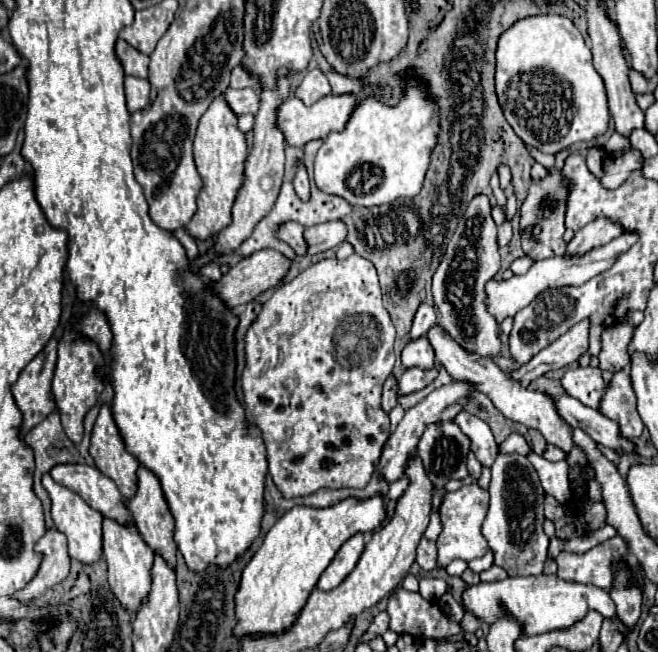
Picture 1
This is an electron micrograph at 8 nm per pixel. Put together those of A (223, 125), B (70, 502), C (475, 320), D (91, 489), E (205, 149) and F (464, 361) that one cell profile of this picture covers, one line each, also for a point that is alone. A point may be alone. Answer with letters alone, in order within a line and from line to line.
A E
B
C
D
F

